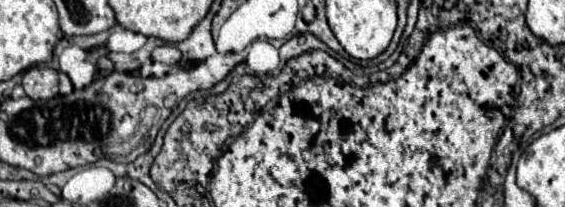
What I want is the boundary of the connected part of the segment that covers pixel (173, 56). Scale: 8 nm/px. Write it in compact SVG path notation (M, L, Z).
M163 44L163 46L159 46L159 48L153 50L151 58L153 58L155 62L161 62L161 64L169 64L169 66L173 66L173 64L177 64L177 62L181 60L181 52L179 52L173 44Z

